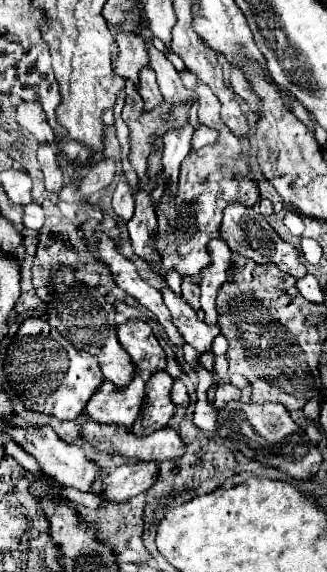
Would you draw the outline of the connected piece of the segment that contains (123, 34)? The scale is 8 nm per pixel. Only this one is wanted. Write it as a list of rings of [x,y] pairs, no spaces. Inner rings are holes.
[[[116,31],[118,55],[114,59],[116,73],[132,79],[138,85],[138,71],[148,65],[148,53],[142,35],[128,35],[128,31]]]

